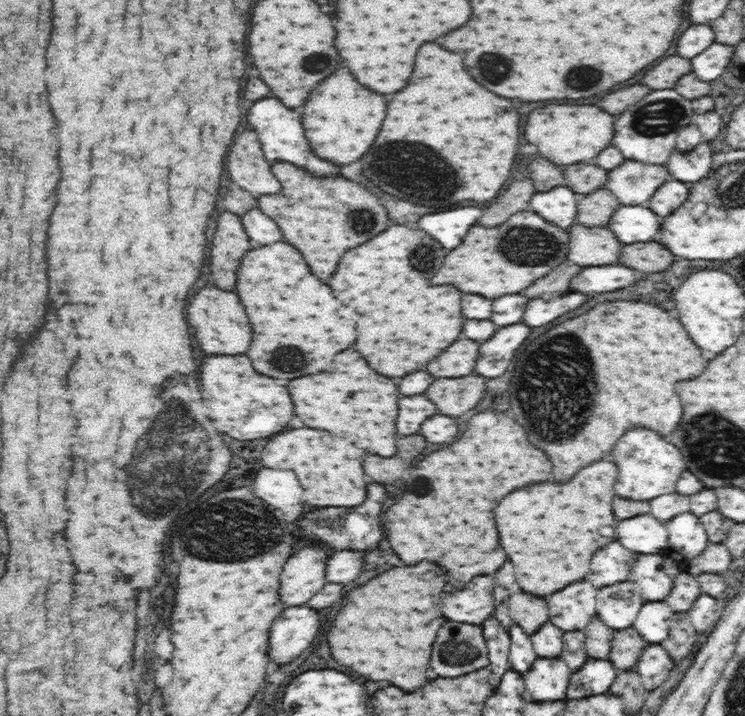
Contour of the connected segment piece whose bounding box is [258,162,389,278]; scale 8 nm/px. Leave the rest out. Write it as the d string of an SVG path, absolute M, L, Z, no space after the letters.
M288 162L272 164L272 172L280 180L282 190L278 194L262 196L258 204L264 214L278 222L286 242L302 252L304 260L312 268L312 274L318 278L330 278L346 250L368 242L388 228L388 214L378 196L360 184L340 176L316 178Z

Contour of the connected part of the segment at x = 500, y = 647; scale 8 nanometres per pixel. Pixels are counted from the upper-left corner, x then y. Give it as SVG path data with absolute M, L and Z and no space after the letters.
M493 616L486 618L481 627L489 652L488 669L492 672L489 682L495 689L501 683L503 674L511 670L508 662L511 638L507 630Z

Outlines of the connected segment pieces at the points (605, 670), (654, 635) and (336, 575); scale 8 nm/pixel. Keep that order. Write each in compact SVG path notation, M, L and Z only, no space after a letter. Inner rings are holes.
M589 658L588 662L582 666L578 672L572 672L569 688L566 691L568 698L574 700L574 698L586 698L586 696L592 696L592 694L602 694L602 692L582 692L582 684L590 684L590 682L600 682L600 684L606 684L608 680L608 690L614 682L617 675L617 669L610 660L597 660ZM578 688L578 690L574 690Z
M648 601L638 612L634 628L640 632L647 643L660 644L668 638L674 616L676 614L666 605L665 601Z
M338 550L331 552L325 568L325 582L346 584L360 574L362 550Z

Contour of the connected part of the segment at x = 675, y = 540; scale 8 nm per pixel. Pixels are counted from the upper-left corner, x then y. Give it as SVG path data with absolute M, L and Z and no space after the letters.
M690 511L683 512L665 522L668 531L667 552L681 560L692 560L710 543L708 533L702 526L699 517Z

